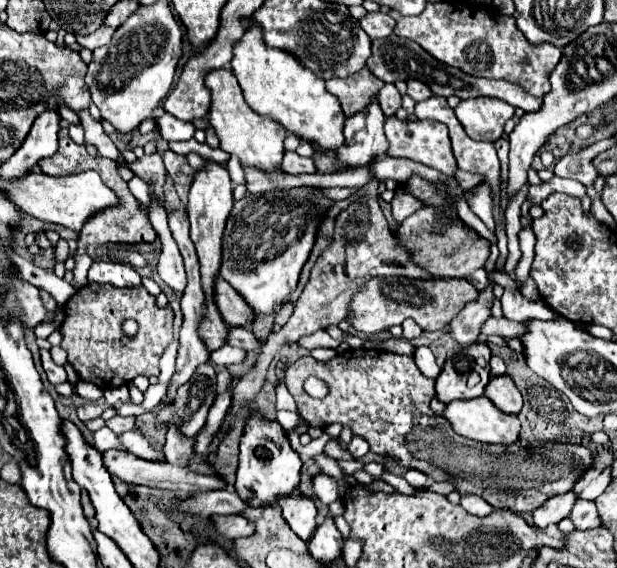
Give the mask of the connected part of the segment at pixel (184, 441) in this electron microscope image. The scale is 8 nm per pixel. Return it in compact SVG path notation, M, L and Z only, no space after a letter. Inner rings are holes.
M177 426L167 430L167 442L163 446L163 454L169 464L187 468L187 458L193 458L193 438L185 438Z

